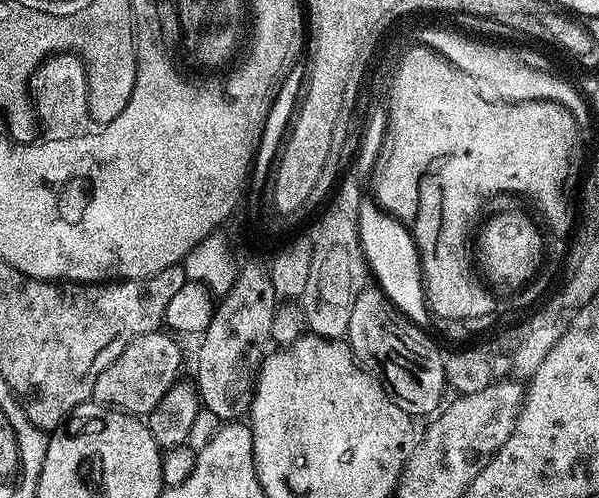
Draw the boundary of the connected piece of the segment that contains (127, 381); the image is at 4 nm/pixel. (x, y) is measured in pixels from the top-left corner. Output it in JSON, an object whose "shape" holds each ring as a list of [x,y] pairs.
{"shape":[[[169,332],[144,334],[131,340],[131,344],[127,344],[127,348],[123,348],[123,352],[119,352],[119,356],[115,356],[115,360],[111,360],[111,364],[107,364],[103,372],[99,372],[92,401],[101,406],[123,410],[127,414],[150,414],[159,404],[159,400],[167,396],[167,388],[179,380],[180,374],[177,373],[181,370],[181,350],[177,347],[176,340],[178,341]]]}

